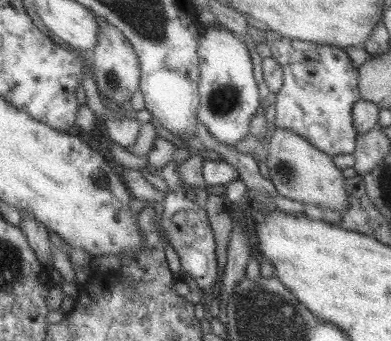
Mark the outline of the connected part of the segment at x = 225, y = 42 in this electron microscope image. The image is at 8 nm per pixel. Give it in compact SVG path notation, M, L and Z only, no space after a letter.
M208 28L198 39L198 96L197 120L220 143L235 146L250 132L250 119L260 106L258 87L253 77L252 56L248 48L228 30Z

